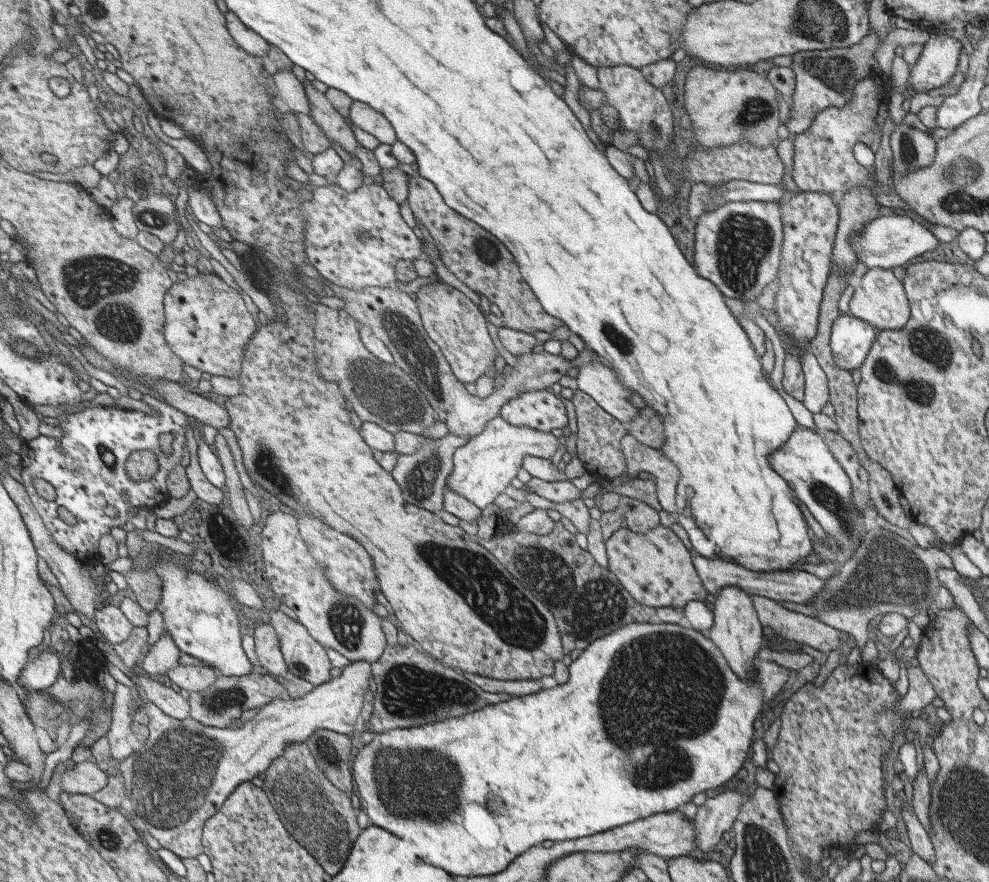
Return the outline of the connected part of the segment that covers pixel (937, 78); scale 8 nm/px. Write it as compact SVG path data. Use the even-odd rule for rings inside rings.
M932 33L922 44L917 61L909 67L908 83L915 93L927 92L949 83L954 74L959 52L963 47L961 40L942 33Z

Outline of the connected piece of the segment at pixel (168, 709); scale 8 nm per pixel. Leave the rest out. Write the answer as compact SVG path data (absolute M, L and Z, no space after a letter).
M136 676L136 684L143 689L146 698L159 707L160 710L163 710L165 714L178 719L192 717L191 708L185 693L175 692L173 688L151 680L149 676Z

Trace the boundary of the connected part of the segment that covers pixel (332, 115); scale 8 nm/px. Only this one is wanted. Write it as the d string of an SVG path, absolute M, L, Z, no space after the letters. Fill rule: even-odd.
M307 82L305 88L307 88L309 102L311 102L311 114L309 116L326 132L329 139L332 139L349 154L356 156L356 149L359 144L355 140L355 134L353 134L353 130L346 122L345 117L332 106L329 97L311 86L311 82Z

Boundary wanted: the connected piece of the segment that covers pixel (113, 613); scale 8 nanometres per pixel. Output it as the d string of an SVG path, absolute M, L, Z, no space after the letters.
M99 606L95 621L97 630L111 644L128 640L135 628L117 606Z

